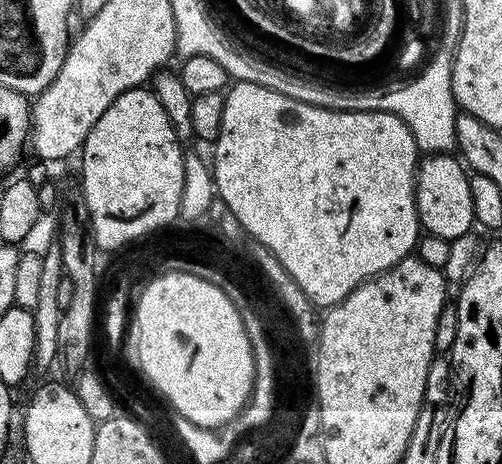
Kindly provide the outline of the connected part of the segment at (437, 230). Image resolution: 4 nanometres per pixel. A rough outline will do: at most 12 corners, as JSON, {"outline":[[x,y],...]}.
{"outline":[[428,154],[416,170],[427,235],[453,241],[477,221],[465,165]]}

